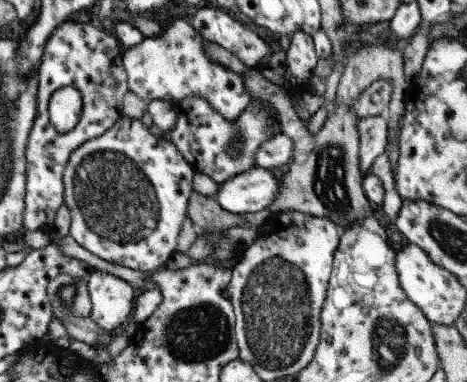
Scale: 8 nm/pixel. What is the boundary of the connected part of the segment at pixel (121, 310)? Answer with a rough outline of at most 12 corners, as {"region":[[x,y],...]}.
{"region":[[93,273],[90,318],[112,334],[129,320],[136,294],[127,280]]}

